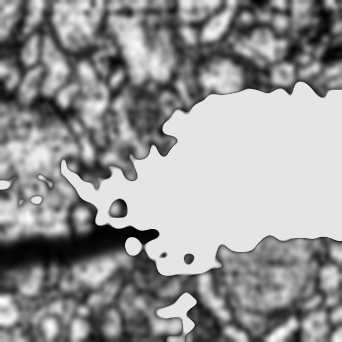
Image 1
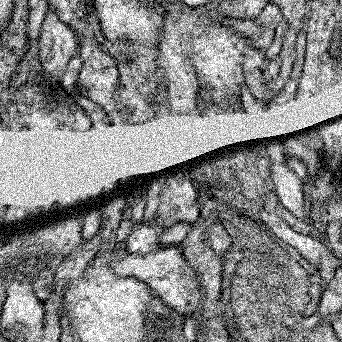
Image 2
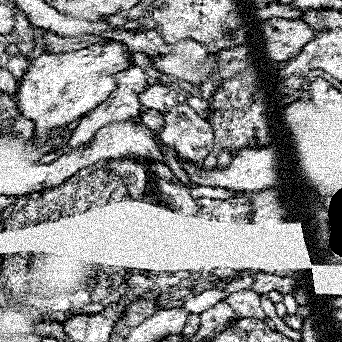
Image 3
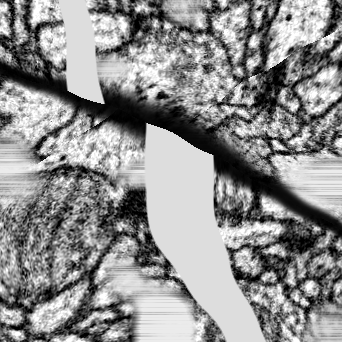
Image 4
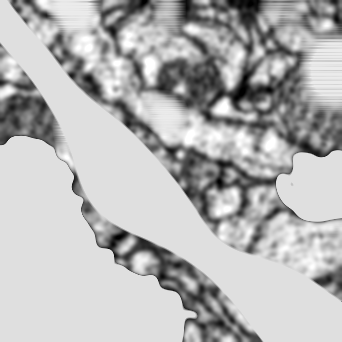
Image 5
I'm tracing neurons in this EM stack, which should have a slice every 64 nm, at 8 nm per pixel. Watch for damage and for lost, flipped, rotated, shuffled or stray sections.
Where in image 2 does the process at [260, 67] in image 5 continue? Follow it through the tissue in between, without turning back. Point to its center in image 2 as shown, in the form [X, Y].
[301, 227]

